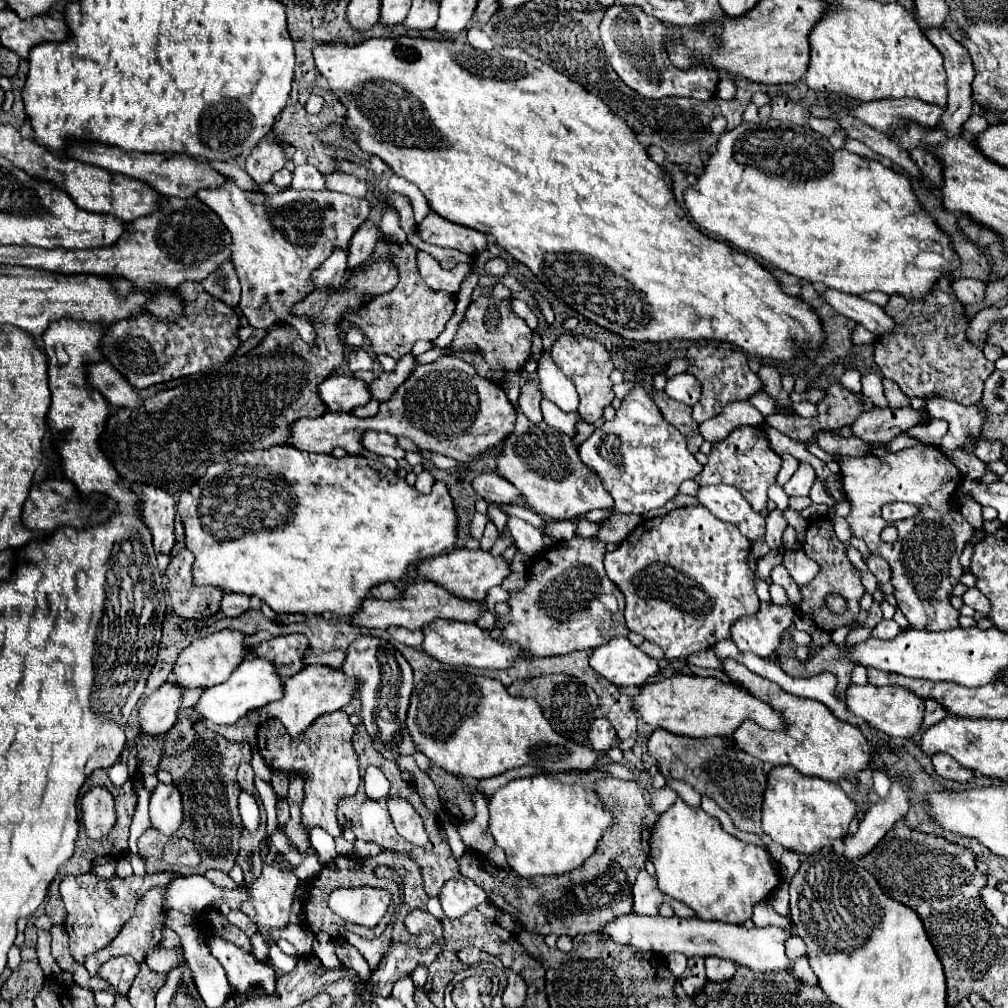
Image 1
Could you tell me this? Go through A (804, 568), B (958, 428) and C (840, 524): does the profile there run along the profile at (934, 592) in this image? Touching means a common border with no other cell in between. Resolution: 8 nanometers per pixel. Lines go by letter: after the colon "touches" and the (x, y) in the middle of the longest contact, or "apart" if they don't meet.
A: apart
B: touches (942, 449)
C: touches (849, 527)

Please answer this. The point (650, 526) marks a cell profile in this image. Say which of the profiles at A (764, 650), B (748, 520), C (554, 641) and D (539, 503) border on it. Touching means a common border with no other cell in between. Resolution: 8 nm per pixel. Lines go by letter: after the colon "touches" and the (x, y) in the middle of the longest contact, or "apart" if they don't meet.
A: touches (741, 616)
B: touches (727, 521)
C: touches (619, 589)
D: apart

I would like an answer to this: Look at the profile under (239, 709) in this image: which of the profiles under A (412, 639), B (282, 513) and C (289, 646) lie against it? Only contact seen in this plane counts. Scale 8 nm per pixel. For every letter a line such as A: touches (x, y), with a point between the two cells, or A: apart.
A: apart
B: apart
C: touches (271, 661)

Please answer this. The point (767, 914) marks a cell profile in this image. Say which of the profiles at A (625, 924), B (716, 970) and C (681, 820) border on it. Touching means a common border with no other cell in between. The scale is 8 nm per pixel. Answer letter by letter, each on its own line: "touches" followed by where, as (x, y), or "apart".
A: touches (772, 925)
B: apart
C: touches (755, 905)

